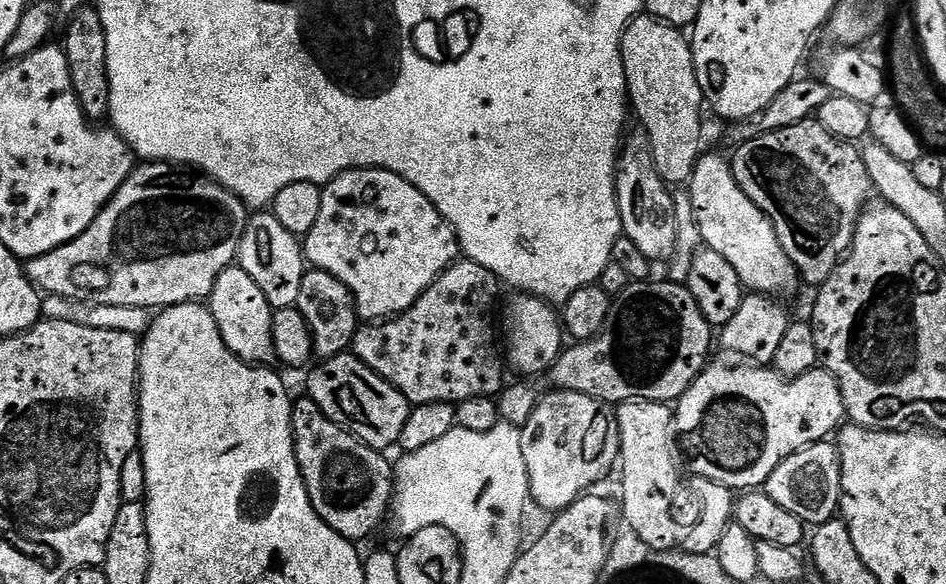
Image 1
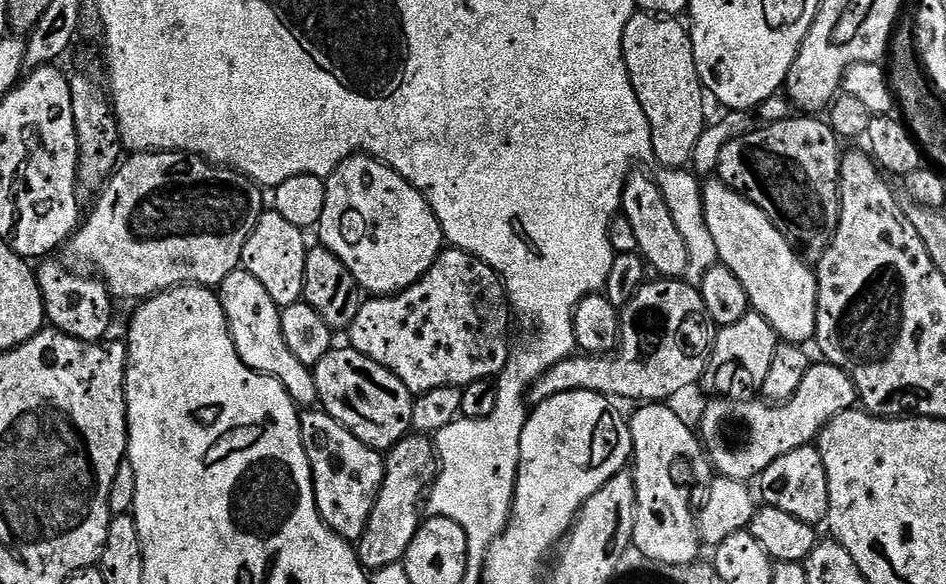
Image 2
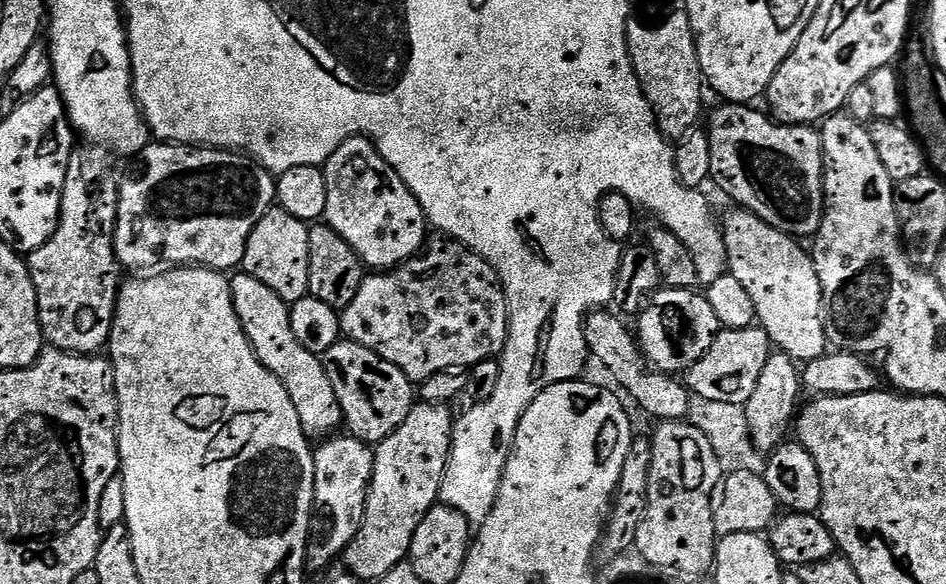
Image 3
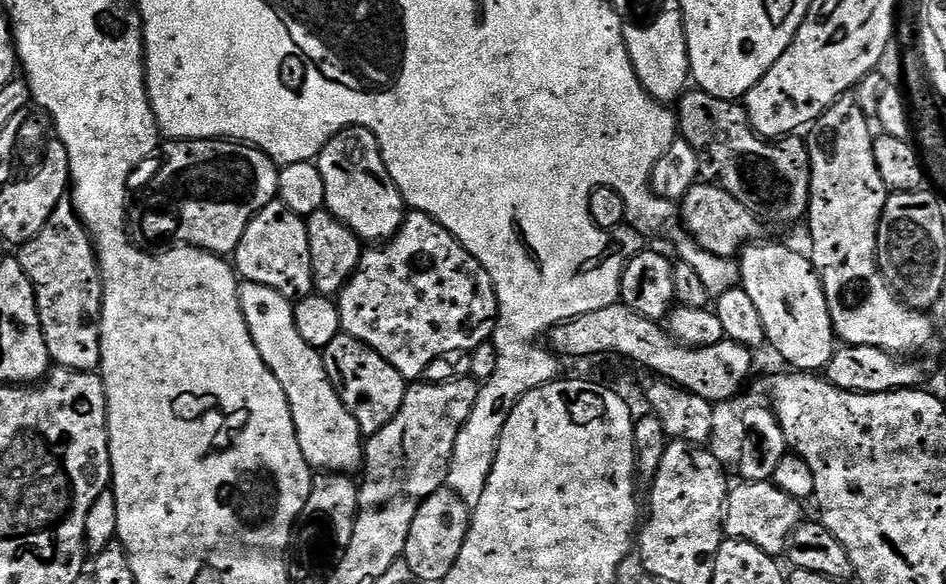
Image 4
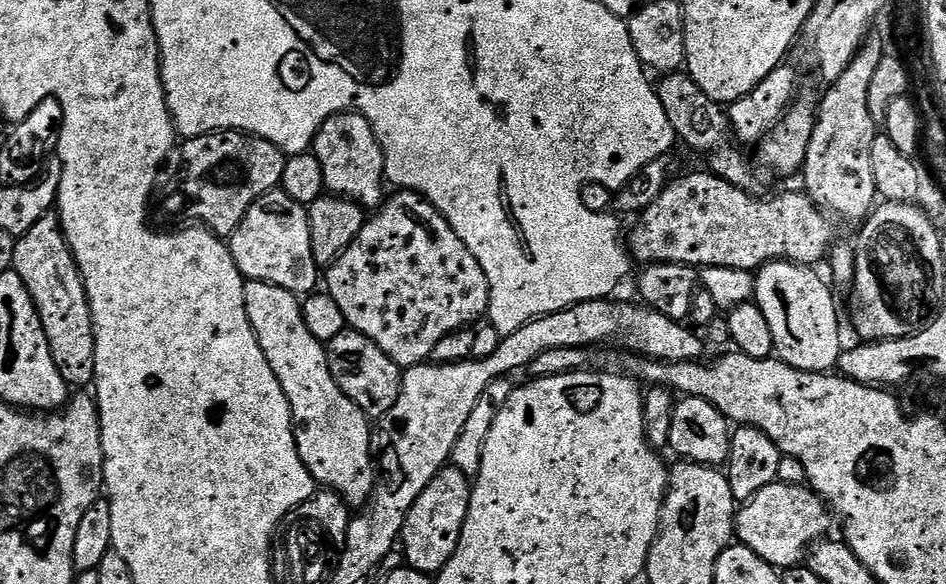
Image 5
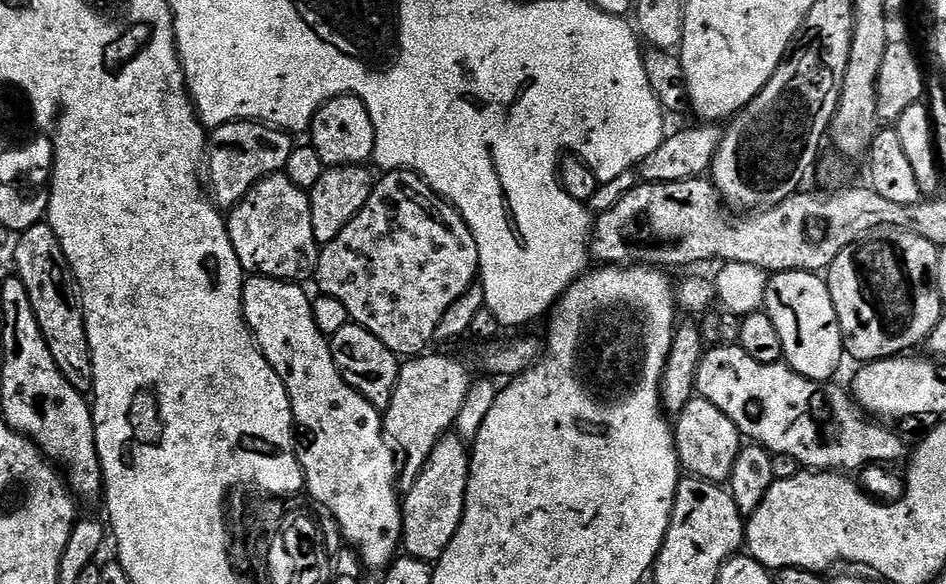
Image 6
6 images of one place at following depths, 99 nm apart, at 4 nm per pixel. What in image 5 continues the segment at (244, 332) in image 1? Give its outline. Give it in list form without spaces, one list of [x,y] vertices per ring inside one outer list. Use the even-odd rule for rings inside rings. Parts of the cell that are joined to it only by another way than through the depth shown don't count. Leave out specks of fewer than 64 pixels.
[[[250,280],[244,286],[244,305],[250,318],[250,326],[258,338],[258,346],[262,346],[262,354],[266,354],[266,362],[270,362],[270,370],[274,370],[274,378],[282,386],[282,394],[286,394],[286,402],[290,402],[292,423],[296,433],[298,454],[315,478],[317,485],[337,492],[348,503],[349,509],[360,510],[372,499],[372,488],[376,485],[376,466],[372,451],[372,429],[369,417],[365,416],[346,394],[334,382],[334,374],[330,374],[328,350],[325,341],[314,338],[310,334],[306,322],[302,318],[301,301],[296,293],[282,286],[267,284],[261,280]]]

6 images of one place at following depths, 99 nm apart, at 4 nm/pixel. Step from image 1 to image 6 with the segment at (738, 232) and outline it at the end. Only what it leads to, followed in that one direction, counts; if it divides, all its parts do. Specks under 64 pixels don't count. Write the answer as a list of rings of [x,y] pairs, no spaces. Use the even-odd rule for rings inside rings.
[[[778,272],[769,279],[766,286],[766,298],[763,311],[767,312],[770,322],[778,330],[778,338],[782,338],[784,360],[789,368],[811,380],[831,381],[832,376],[840,368],[840,359],[845,359],[844,339],[838,326],[838,314],[834,310],[834,302],[830,298],[827,279],[815,272]]]

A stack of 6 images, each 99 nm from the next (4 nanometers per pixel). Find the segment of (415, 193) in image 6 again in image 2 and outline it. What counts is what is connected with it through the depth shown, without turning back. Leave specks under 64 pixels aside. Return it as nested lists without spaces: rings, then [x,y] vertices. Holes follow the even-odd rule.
[[[451,246],[445,247],[440,257],[426,270],[418,282],[395,296],[368,298],[361,303],[358,318],[346,329],[350,346],[366,358],[386,366],[414,394],[438,390],[442,386],[464,389],[475,380],[499,377],[510,355],[508,348],[508,312],[510,305],[504,284],[486,262],[468,252]]]

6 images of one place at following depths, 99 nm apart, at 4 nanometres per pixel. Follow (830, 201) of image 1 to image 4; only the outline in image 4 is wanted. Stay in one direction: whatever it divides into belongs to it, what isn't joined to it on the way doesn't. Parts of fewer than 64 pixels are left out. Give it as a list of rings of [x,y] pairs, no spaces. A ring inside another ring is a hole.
[[[699,90],[685,91],[675,101],[674,111],[679,135],[694,148],[700,163],[700,176],[707,183],[717,184],[726,194],[738,198],[746,210],[750,210],[761,221],[772,224],[796,224],[805,219],[810,202],[810,158],[807,143],[799,135],[793,134],[781,138],[775,143],[769,142],[753,130],[748,124],[748,115],[739,103],[719,100]]]

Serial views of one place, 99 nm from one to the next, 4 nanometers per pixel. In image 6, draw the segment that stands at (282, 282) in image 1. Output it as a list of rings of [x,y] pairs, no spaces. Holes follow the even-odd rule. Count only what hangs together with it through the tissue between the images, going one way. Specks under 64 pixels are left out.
[[[277,174],[258,181],[236,203],[235,208],[227,213],[226,223],[230,242],[234,246],[234,254],[238,254],[238,262],[244,268],[245,273],[289,282],[305,282],[304,280],[313,279],[318,259],[318,245],[314,238],[314,226],[310,222],[308,192],[294,186],[294,182],[290,182],[288,176]]]

